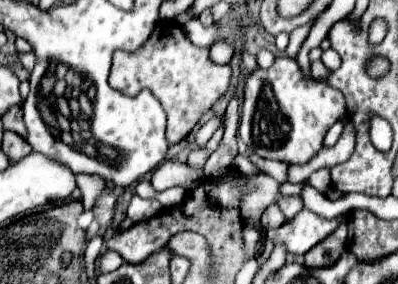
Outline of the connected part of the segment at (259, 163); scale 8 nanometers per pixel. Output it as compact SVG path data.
M253 156L253 164L261 172L273 176L279 184L283 184L283 180L287 180L287 174L285 174L287 172L287 164L285 162L273 162L273 160L265 160L265 158L259 158L259 156Z

